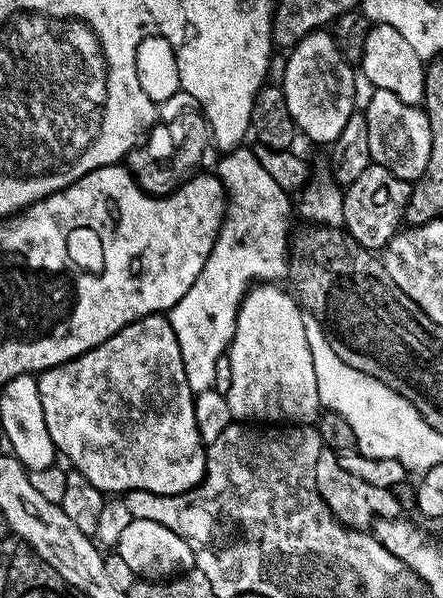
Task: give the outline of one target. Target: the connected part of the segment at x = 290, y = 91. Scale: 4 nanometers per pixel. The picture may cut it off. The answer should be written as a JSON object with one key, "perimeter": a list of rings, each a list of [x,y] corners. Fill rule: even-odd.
{"perimeter":[[[319,29],[305,35],[297,45],[289,48],[285,61],[286,69],[283,71],[280,86],[288,101],[288,113],[292,113],[295,128],[301,134],[303,131],[314,143],[332,145],[336,137],[340,137],[344,125],[348,125],[348,117],[352,117],[352,113],[356,110],[356,103],[354,103],[355,68],[347,63],[346,58],[340,53],[333,34],[326,29]]]}

